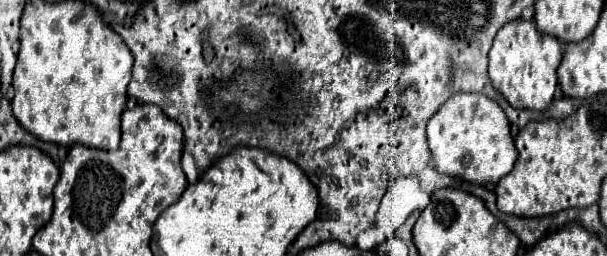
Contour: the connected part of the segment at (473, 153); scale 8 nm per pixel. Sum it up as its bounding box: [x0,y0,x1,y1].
[427,93,517,185]

